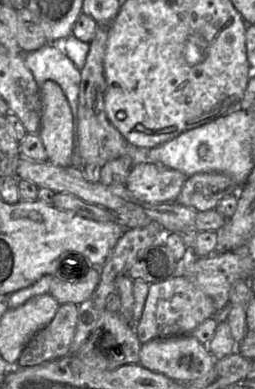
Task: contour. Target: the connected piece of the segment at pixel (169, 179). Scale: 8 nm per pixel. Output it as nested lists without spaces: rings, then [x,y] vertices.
[[[140,163],[132,167],[125,186],[136,199],[160,204],[176,201],[187,178],[157,163]]]

